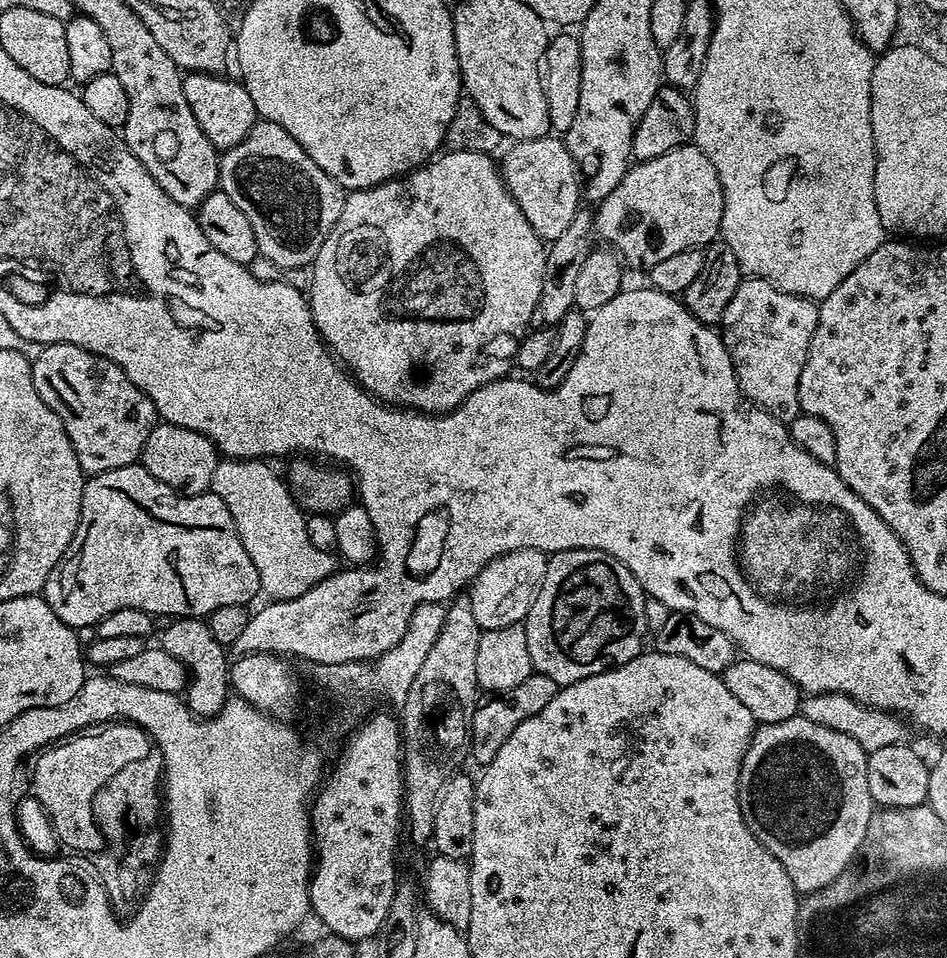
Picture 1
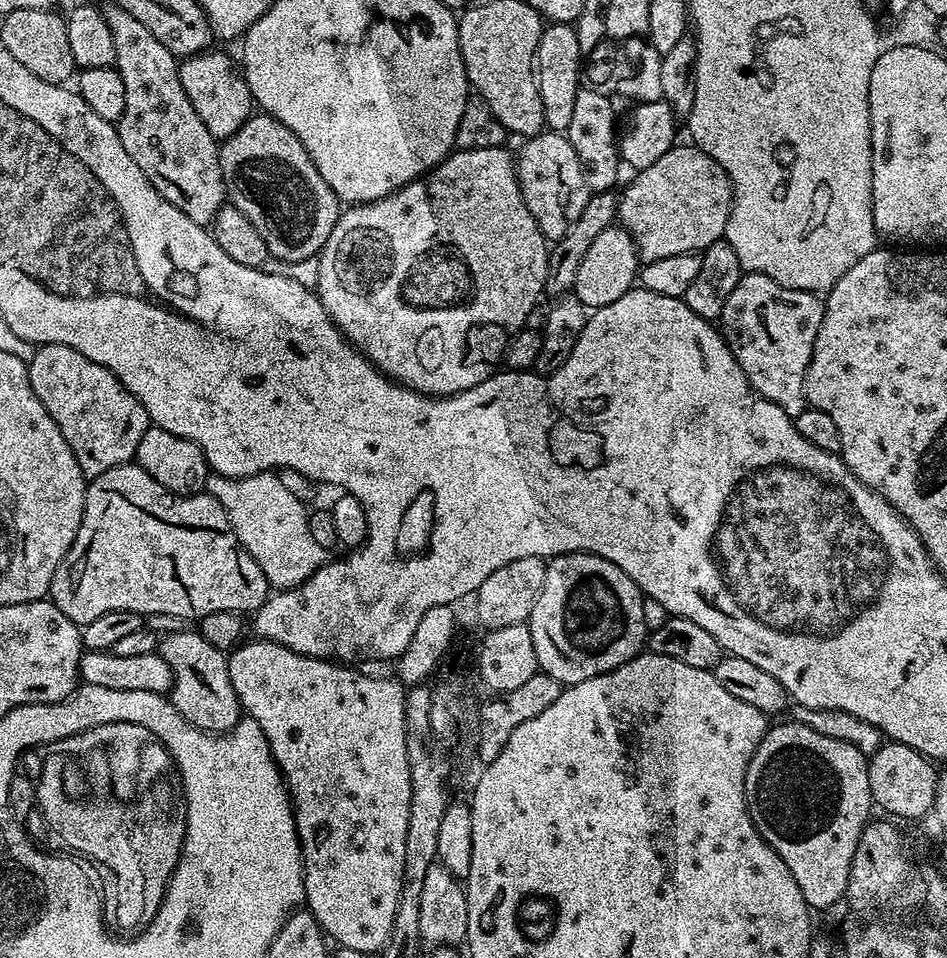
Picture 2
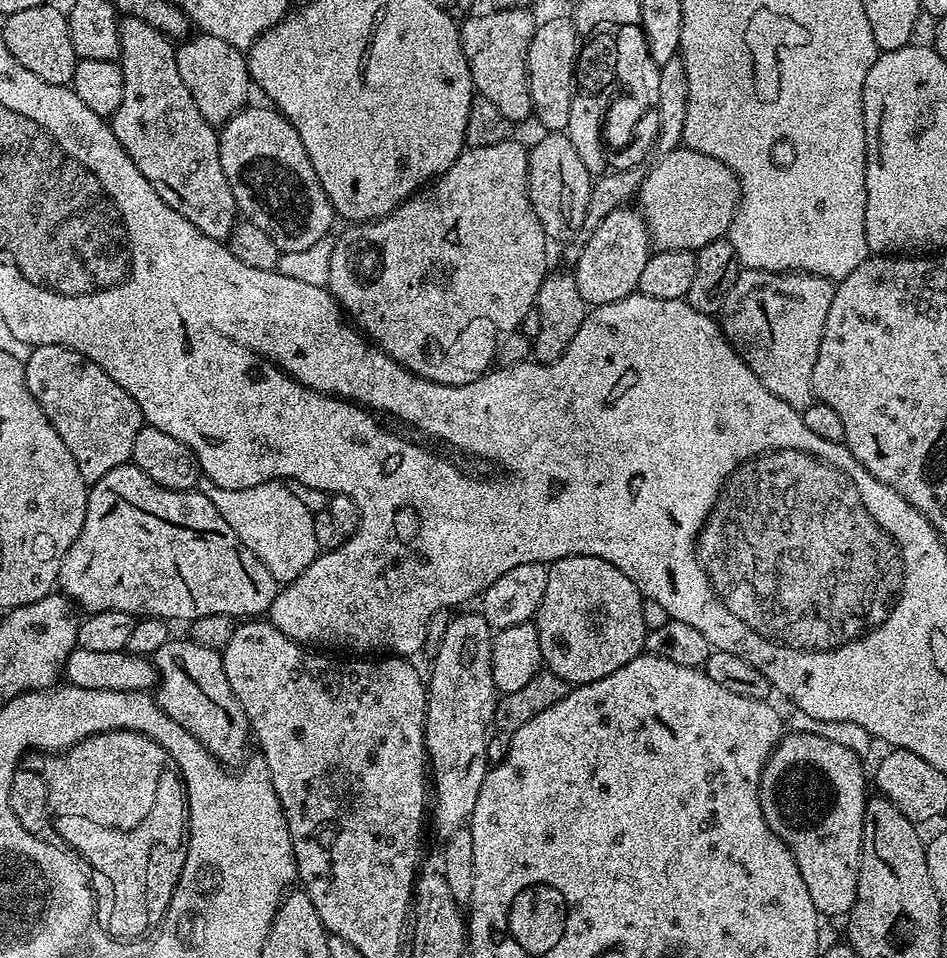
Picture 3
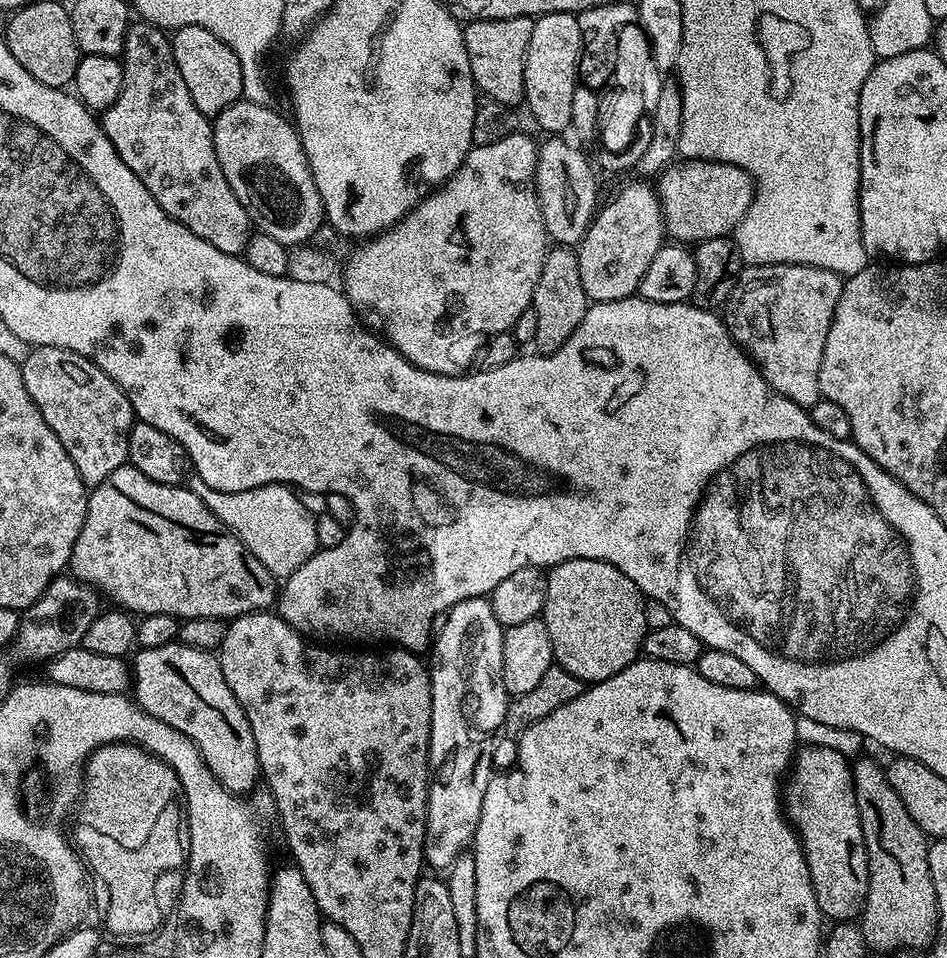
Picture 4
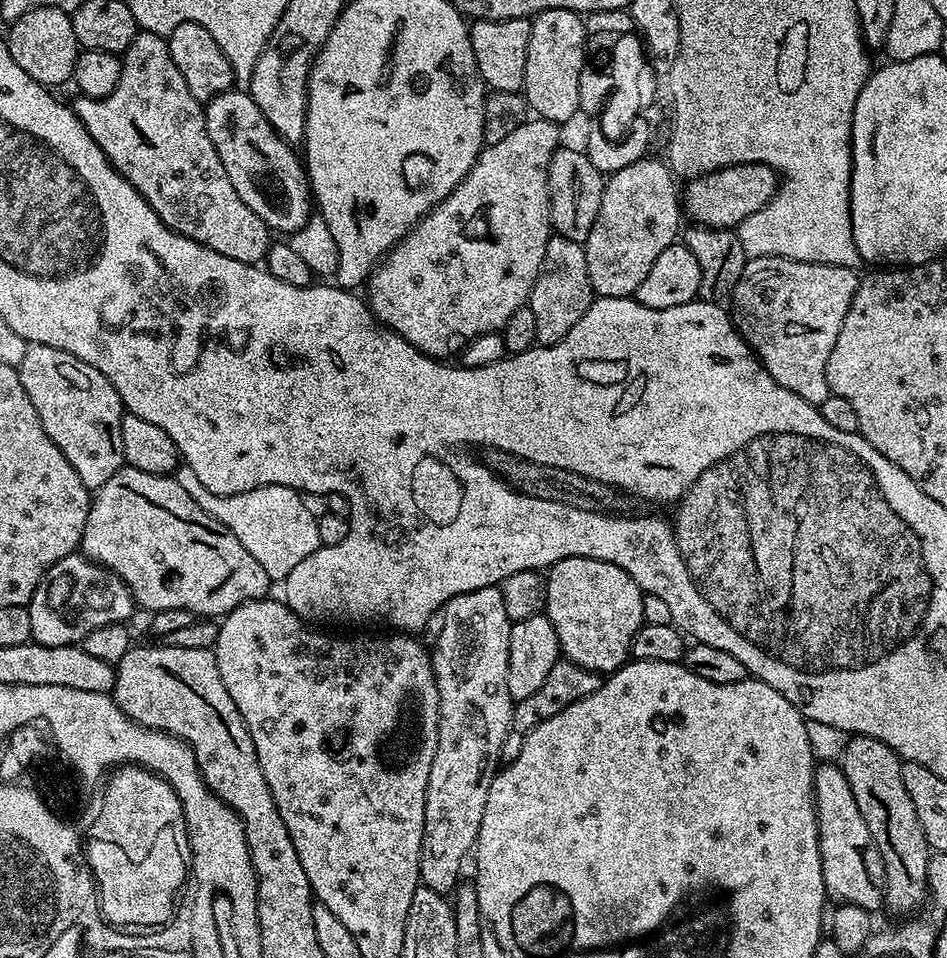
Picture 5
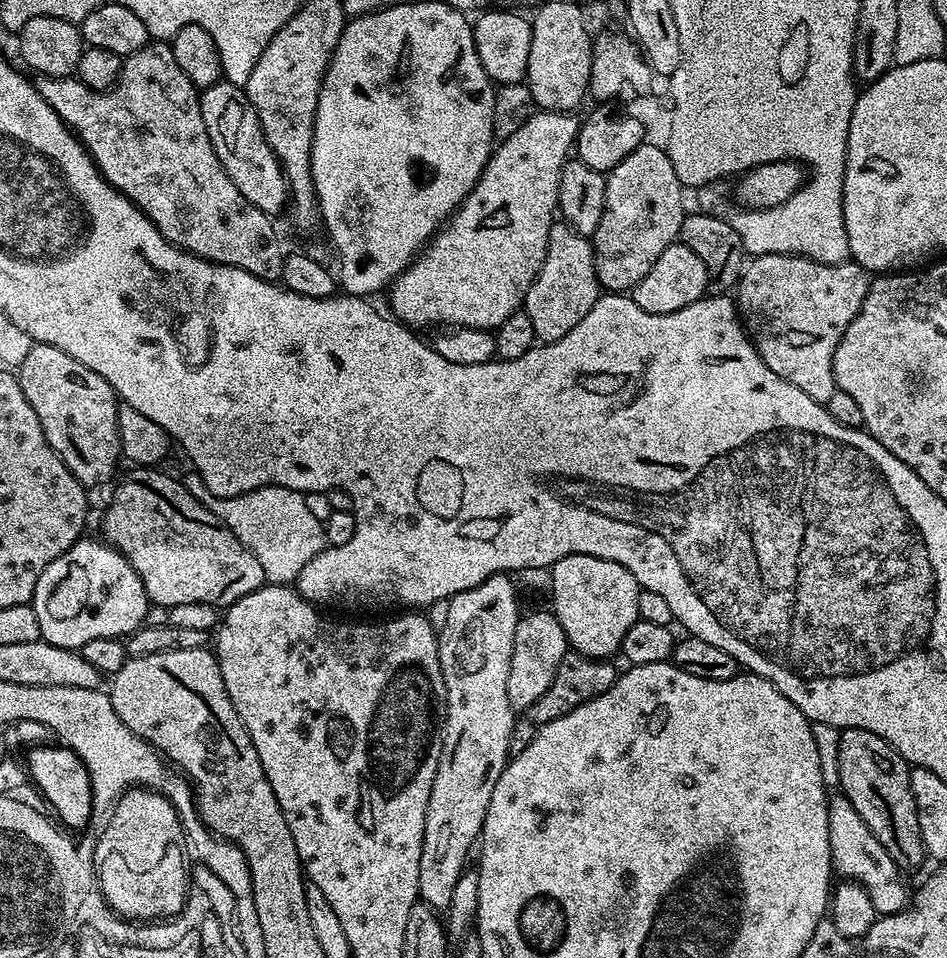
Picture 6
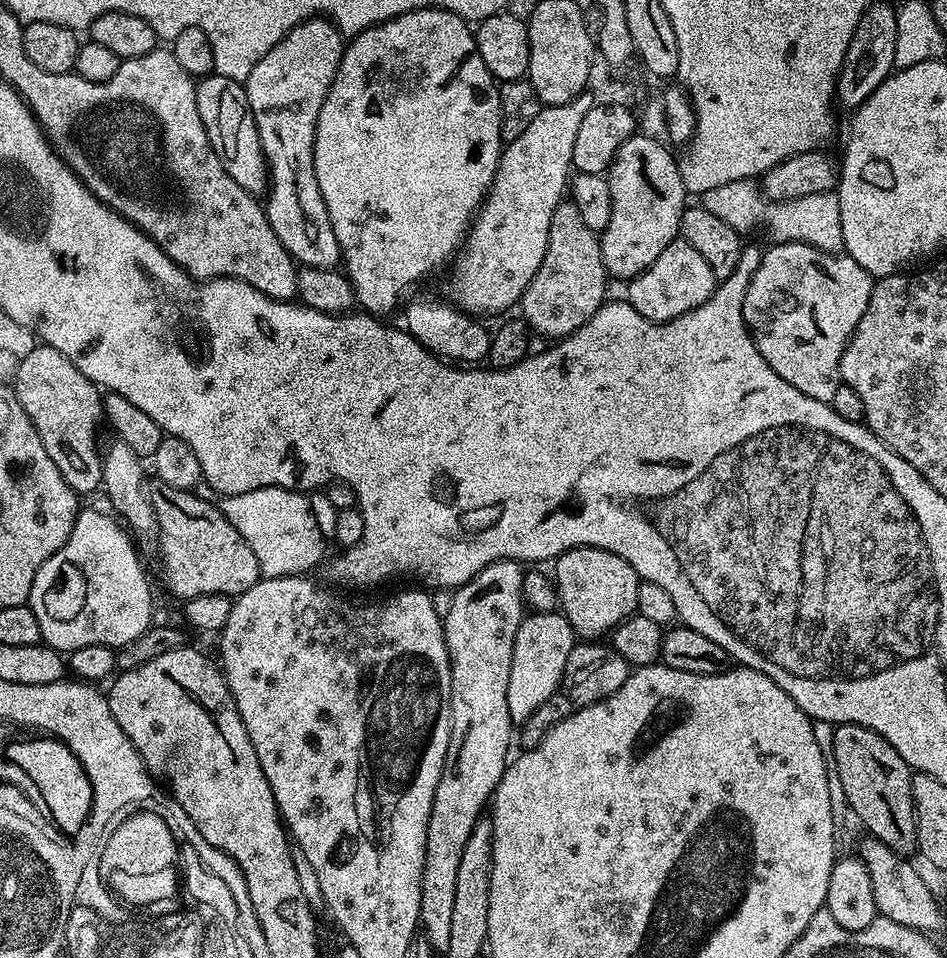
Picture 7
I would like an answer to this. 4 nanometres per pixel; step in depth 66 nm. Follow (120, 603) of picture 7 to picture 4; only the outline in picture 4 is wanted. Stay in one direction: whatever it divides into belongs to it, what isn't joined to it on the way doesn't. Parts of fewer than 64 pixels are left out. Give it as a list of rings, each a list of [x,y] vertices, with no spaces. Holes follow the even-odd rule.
[[[61,574],[48,583],[48,589],[30,607],[23,609],[16,631],[14,648],[28,660],[47,662],[66,650],[77,647],[86,634],[86,626],[102,611],[101,597],[91,587],[68,574]]]

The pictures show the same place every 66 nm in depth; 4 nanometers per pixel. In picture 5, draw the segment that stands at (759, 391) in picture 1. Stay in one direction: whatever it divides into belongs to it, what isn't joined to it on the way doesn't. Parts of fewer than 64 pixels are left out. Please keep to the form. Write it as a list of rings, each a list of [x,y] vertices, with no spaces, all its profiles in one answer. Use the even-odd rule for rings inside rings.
[[[753,256],[744,265],[742,278],[738,278],[738,286],[734,286],[730,297],[732,322],[778,386],[786,386],[786,390],[794,390],[798,398],[806,398],[806,402],[818,406],[826,402],[830,395],[826,382],[826,362],[830,362],[830,350],[834,350],[834,342],[838,342],[838,330],[842,330],[846,310],[860,281],[855,268],[811,264],[785,256]]]

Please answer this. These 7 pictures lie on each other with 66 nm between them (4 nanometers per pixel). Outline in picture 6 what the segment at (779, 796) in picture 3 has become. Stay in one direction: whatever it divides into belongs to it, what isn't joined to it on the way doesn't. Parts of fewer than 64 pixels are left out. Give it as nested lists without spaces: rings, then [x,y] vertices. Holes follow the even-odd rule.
[[[836,794],[828,802],[828,821],[830,822],[830,854],[832,866],[837,877],[853,884],[860,884],[870,894],[874,910],[880,916],[892,916],[902,912],[910,904],[910,888],[904,881],[905,873],[886,854],[882,842],[874,838],[870,826],[862,822],[858,810],[842,794]]]

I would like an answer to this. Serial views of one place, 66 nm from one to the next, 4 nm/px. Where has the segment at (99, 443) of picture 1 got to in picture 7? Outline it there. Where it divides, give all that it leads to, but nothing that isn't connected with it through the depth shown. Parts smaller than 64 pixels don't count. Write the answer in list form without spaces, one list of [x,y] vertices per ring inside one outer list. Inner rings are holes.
[[[38,346],[30,354],[19,357],[14,387],[18,402],[26,410],[30,422],[46,446],[46,454],[54,458],[54,466],[62,470],[66,482],[78,494],[92,492],[103,485],[102,448],[96,445],[96,431],[102,428],[104,401],[101,389],[78,366],[70,362],[58,350],[47,346]]]

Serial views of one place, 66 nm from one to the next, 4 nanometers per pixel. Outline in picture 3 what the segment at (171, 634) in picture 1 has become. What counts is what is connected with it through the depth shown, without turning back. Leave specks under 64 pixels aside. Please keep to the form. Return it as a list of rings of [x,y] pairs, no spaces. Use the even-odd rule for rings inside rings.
[[[169,638],[165,644],[158,646],[154,663],[158,677],[158,683],[154,689],[154,703],[157,709],[170,718],[174,718],[174,722],[178,722],[178,726],[182,726],[187,732],[194,734],[194,738],[198,738],[198,742],[204,744],[204,749],[215,760],[219,760],[225,766],[239,765],[249,755],[250,729],[238,698],[234,698],[234,690],[230,690],[230,682],[226,682],[223,655],[206,646],[198,646],[193,640],[187,638],[181,638],[181,640]]]

